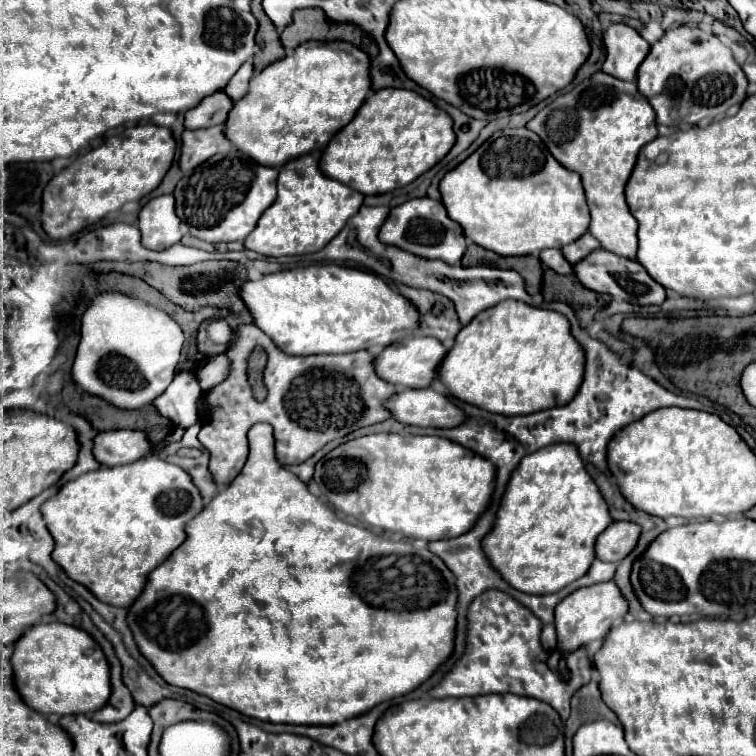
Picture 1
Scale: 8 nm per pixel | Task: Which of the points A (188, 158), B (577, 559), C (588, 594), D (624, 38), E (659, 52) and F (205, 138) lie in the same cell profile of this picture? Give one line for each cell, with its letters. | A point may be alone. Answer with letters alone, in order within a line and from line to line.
A F
B
C
D
E

